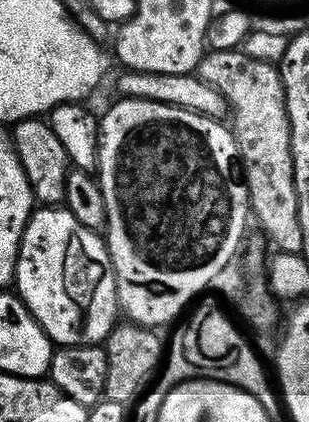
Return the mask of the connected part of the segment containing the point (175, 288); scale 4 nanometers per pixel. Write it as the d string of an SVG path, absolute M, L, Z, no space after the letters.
M121 97L117 101L98 120L96 177L100 183L103 196L104 226L106 226L106 230L104 229L105 244L108 246L108 255L111 258L113 272L116 275L116 299L123 315L125 312L128 315L125 317L133 324L160 326L156 324L164 324L167 320L172 319L172 321L175 321L181 315L181 313L179 314L180 308L185 307L184 309L187 309L197 299L196 294L207 289L208 278L211 278L212 274L224 264L224 260L230 256L230 253L241 247L243 243L241 240L248 220L250 222L251 215L248 187L244 184L236 139L233 138L231 129L227 125L222 126L220 124L221 121L213 117L194 114L193 111L182 110L180 107L150 102L148 99Z

